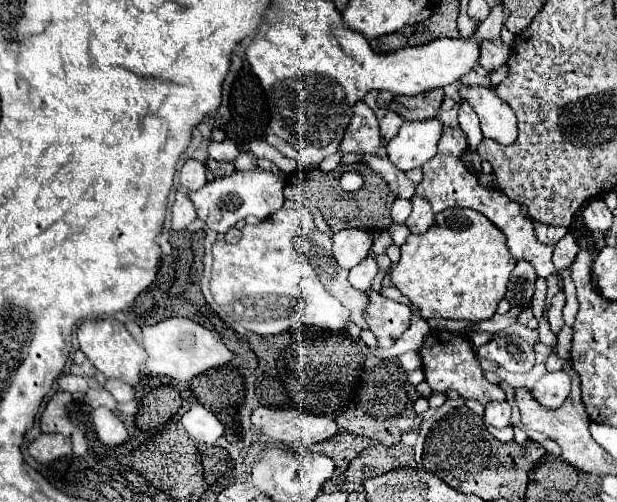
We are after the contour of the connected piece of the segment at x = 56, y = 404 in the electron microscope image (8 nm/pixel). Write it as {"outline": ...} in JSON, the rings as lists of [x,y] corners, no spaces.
{"outline":[[[56,392],[50,402],[46,404],[46,410],[40,418],[40,428],[42,432],[60,432],[68,436],[74,444],[74,454],[84,456],[88,452],[88,442],[80,426],[72,424],[68,418],[68,406],[72,404],[72,394],[70,392]]]}

